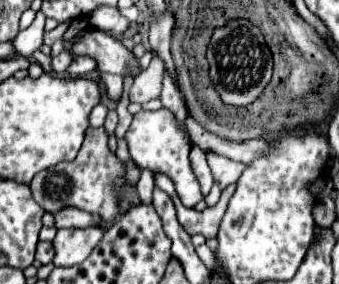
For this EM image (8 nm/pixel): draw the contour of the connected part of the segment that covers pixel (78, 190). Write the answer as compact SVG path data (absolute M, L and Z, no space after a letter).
M91 127L85 135L79 155L73 161L57 163L55 167L43 169L41 173L37 173L33 177L33 181L29 183L29 187L33 191L33 199L49 213L57 213L63 207L73 205L77 209L99 215L107 223L113 223L113 219L117 217L119 211L127 211L129 207L139 205L137 191L133 187L129 187L127 183L121 183L123 165L117 159L117 155L107 147L107 139L109 139L109 135L105 133L103 127L101 129Z

